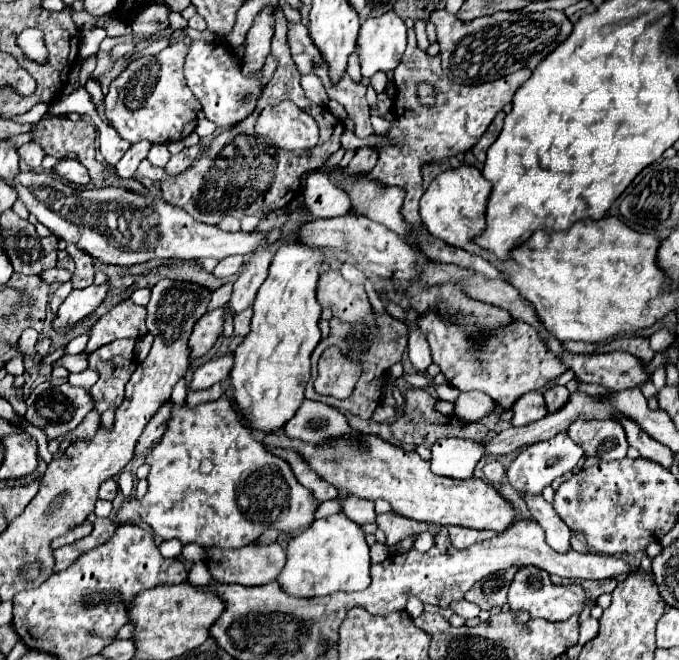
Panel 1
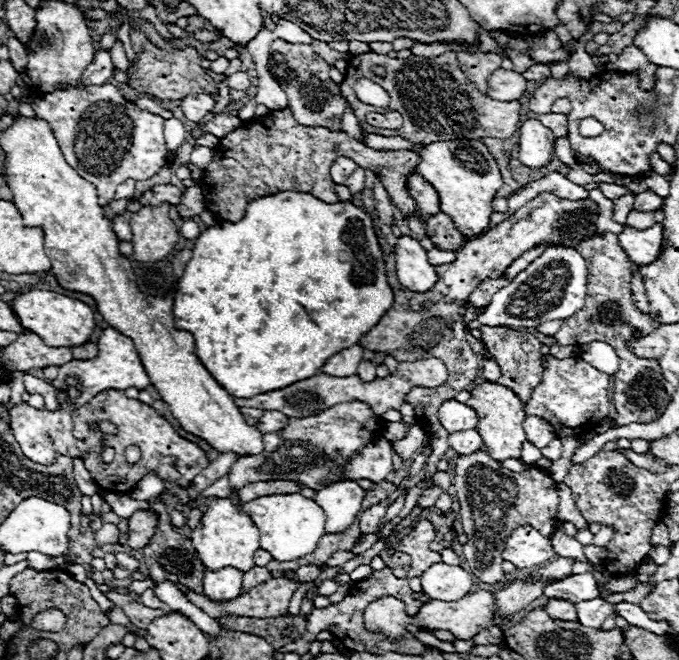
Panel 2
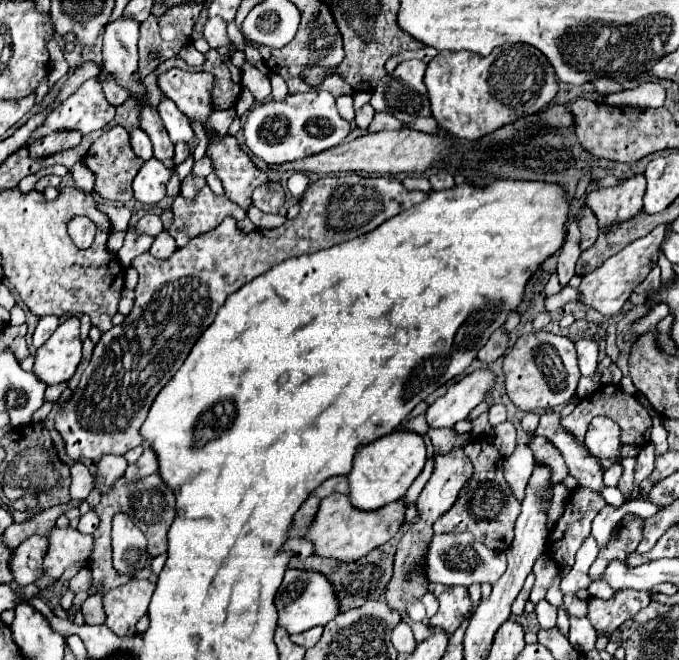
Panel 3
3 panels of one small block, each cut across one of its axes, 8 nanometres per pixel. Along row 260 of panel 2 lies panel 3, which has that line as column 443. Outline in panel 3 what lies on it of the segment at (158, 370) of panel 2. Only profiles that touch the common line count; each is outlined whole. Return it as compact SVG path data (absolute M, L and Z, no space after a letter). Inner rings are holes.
M528 44L500 46L486 58L466 50L444 50L428 64L424 80L428 86L430 110L438 126L466 140L478 140L506 124L514 124L526 114L540 112L558 92L550 62L540 50Z

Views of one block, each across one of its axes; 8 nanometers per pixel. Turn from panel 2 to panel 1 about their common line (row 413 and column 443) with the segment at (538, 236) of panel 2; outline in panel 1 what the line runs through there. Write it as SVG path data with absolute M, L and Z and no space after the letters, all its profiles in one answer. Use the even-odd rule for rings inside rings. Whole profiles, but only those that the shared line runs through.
M408 388L404 394L404 412L390 424L392 434L398 442L408 442L408 444L424 444L428 448L434 446L436 440L440 438L448 438L448 436L456 436L456 438L470 438L474 442L484 442L488 436L488 428L482 422L460 422L456 416L444 416L440 414L436 408L436 400L426 392L426 390L418 390L418 388Z

